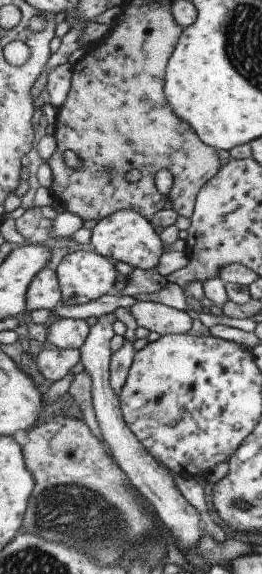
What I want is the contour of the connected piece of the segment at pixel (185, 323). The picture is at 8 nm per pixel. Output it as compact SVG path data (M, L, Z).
M138 301L128 308L139 327L155 331L158 335L186 334L191 328L191 317L185 310L176 310L150 301Z

